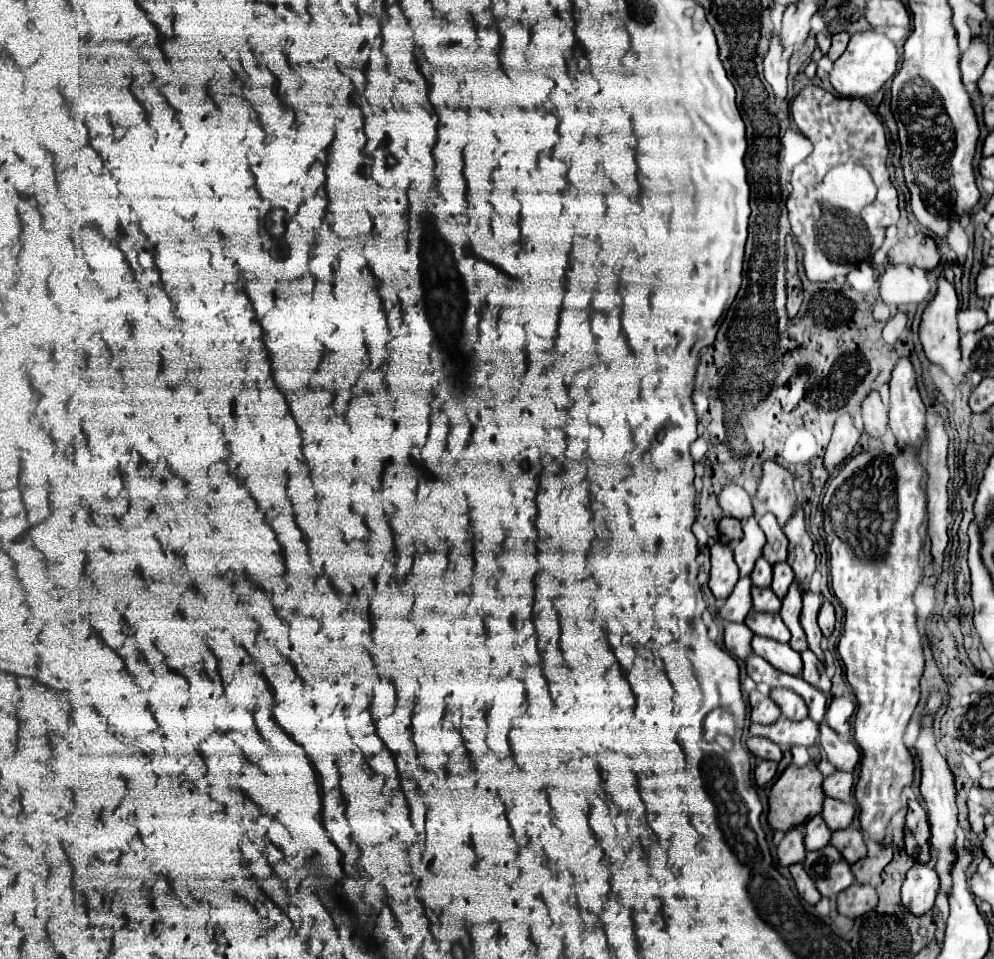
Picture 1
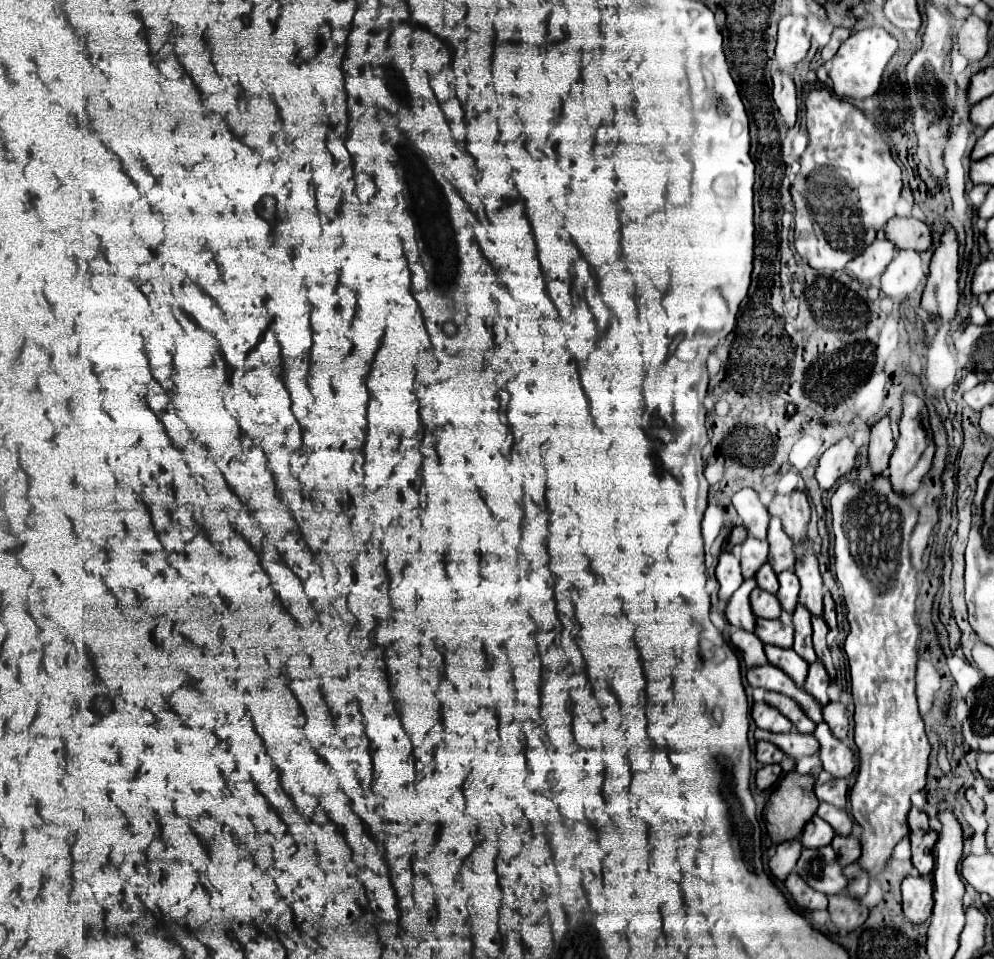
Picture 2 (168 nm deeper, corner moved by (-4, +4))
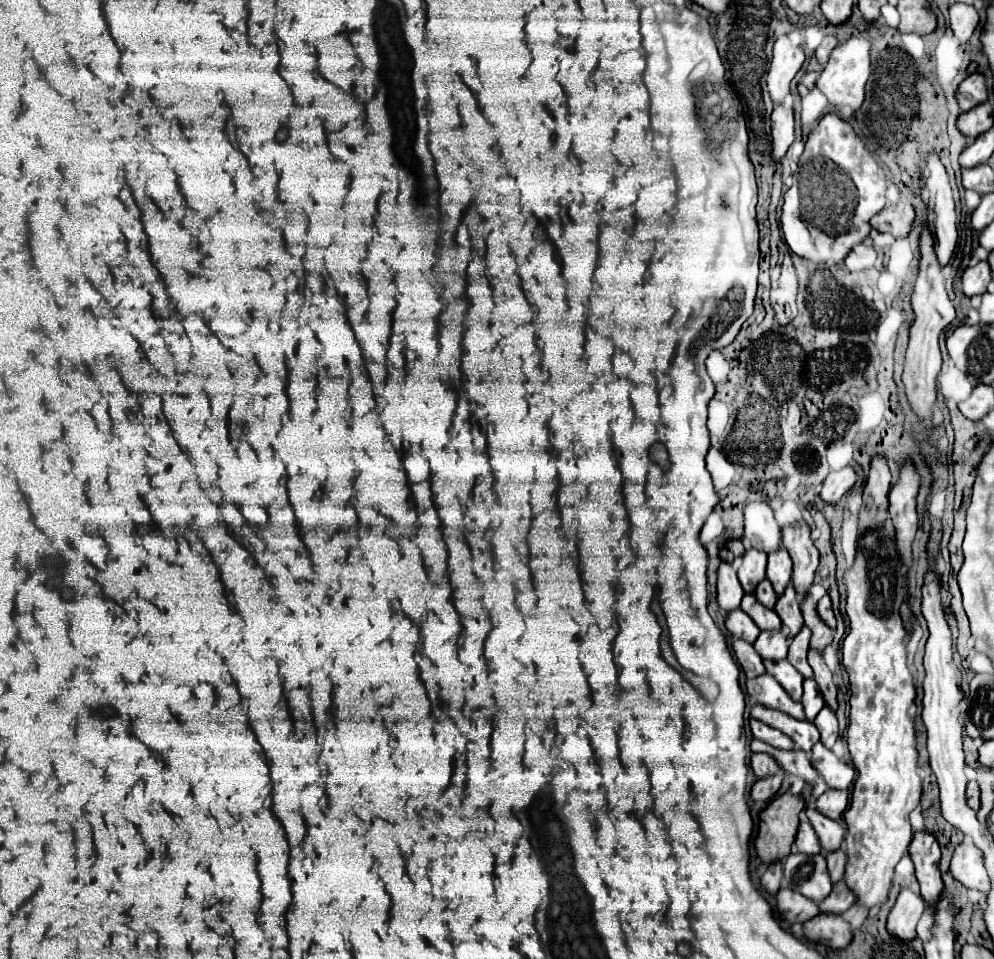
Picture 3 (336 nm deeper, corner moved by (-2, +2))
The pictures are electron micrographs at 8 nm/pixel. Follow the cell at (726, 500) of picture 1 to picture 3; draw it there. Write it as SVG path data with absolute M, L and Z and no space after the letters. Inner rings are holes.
M751 501L743 509L745 539L751 547L771 553L781 543L781 527L777 525L771 507L765 501Z

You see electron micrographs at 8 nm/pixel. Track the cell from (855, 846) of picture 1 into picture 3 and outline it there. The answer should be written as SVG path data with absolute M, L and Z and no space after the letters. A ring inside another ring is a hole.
M837 849L837 851L827 853L827 865L829 865L831 881L839 881L839 879L843 879L845 865L847 865L847 855L845 855L845 851Z

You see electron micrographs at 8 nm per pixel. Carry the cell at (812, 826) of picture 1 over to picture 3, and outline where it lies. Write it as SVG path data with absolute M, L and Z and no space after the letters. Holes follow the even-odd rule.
M801 813L801 825L799 825L799 831L797 831L795 845L797 845L799 853L807 853L807 855L815 855L815 853L821 851L819 837L817 837L815 829L811 827L809 819L805 817L805 813Z

